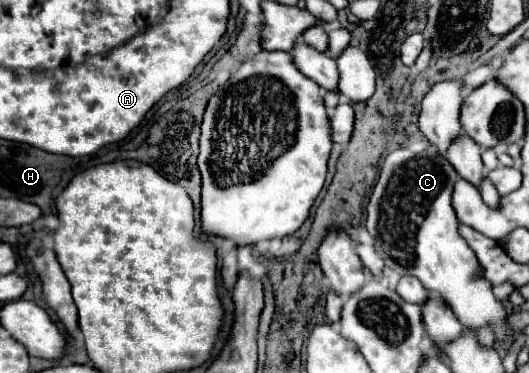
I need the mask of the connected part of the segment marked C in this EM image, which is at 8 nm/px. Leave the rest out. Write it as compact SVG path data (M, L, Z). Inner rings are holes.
M397 149L389 153L381 163L381 175L367 207L369 211L367 231L375 239L375 249L383 257L389 269L397 271L399 275L413 275L425 285L425 289L439 293L443 301L453 309L453 313L457 315L457 319L465 329L477 331L481 327L489 327L495 335L495 341L505 343L507 341L505 305L493 295L491 291L493 285L485 281L481 263L475 257L473 249L469 249L469 245L457 233L459 221L451 207L451 193L455 181L457 181L457 171L439 153L431 153L431 151L413 153L411 149Z

